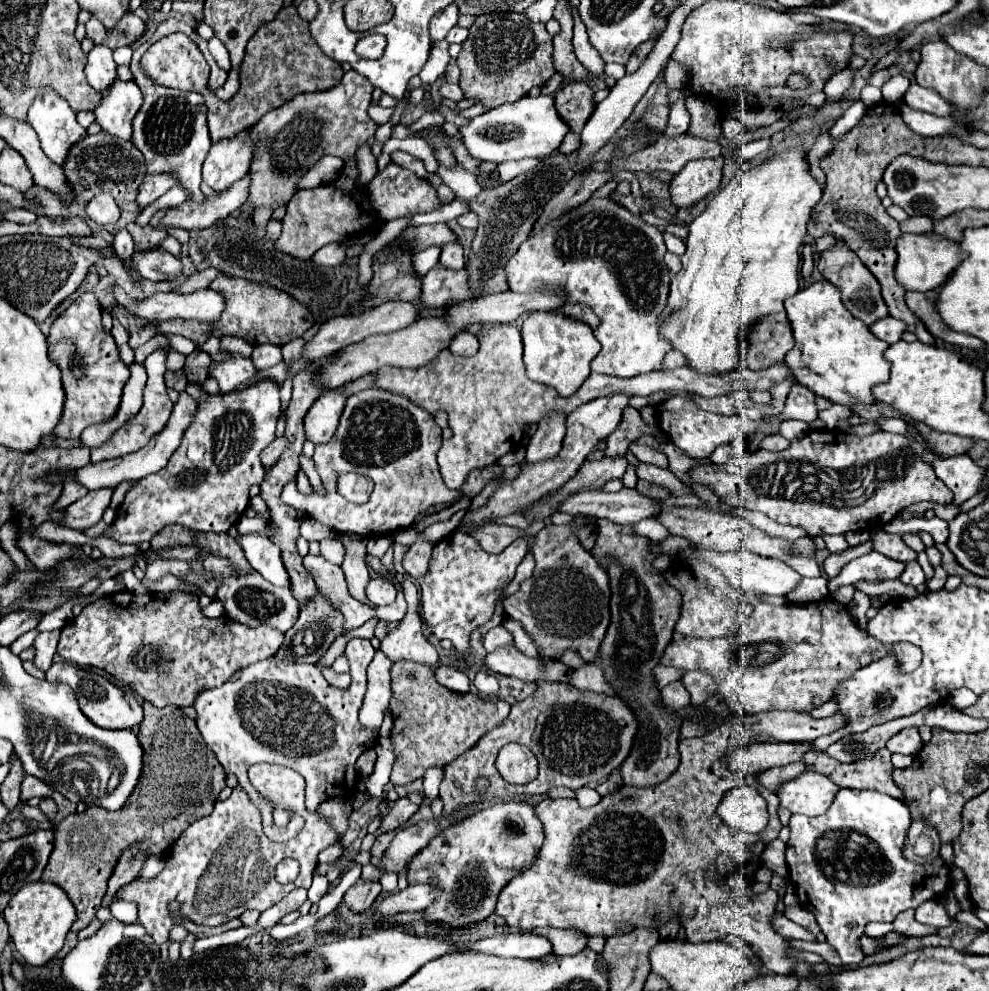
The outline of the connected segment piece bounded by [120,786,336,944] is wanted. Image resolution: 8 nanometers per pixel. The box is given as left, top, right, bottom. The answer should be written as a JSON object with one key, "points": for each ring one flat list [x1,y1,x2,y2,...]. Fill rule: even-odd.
{"points":[[236,786,232,796,224,802,216,802,214,812,190,824,182,836,172,844,166,856,164,870,152,880,136,880,122,888,120,900,132,900,138,904,138,922,154,938,156,944,168,942,168,930,174,924,168,902,178,900,182,904,182,916,202,926,218,926,232,918,238,918,244,910,264,912,280,902,294,888,310,888,312,874,318,866,318,852,330,844,336,844,334,828,322,816,306,814,304,828,288,842,272,842,262,830,260,808,252,804,246,790],[294,858,300,862,300,874,290,884,278,884,274,868,278,860]]}

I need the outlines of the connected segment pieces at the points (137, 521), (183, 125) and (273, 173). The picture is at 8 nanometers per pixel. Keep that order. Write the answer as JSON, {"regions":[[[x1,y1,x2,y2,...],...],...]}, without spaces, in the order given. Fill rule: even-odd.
{"regions":[[[262,380,262,384,254,384,242,392,230,392,224,396,214,396,198,408,198,416,186,430,180,448,168,460,168,466,154,476,146,476,134,484,134,488,126,494,122,502,122,510,118,510,116,520,104,536,118,540,120,544,138,544,148,542,156,532,170,524,182,524,190,530,198,532,228,532,230,526,238,522,248,506,248,490,254,484,264,480,266,470,260,466,260,452,274,440,276,420,280,414,280,388,270,384,270,380]],[[168,18,164,20,158,30,140,46,134,48,134,56,132,56,132,64,130,70,134,74,134,80,138,84,138,88,144,94,144,104,138,112,138,118,134,118,134,136,132,142,134,146,144,154,146,158,146,166,148,166,148,174,158,174,158,172,174,172,180,178,180,184,186,186,186,190,190,192,190,200,204,200,204,194,200,190,200,172,202,172,202,164,208,156,208,150,212,146,210,134,208,134,208,126,206,126,206,104,204,104,204,96,198,92,182,92,182,90,174,90,174,88,164,88,160,84,156,84,140,66,140,58,146,52,146,48,150,48,154,42,158,42,158,38,164,38,168,34,174,32,184,32,186,36,190,36,198,48,202,50,202,54,206,54,206,60,210,64,210,80,208,80,208,88,214,90,216,86,222,86,226,82,226,72,222,68,216,66,214,58,208,52,208,42,196,34,196,30,192,26,188,26,182,20,176,18]],[[350,70,344,74,338,86,322,92,298,94,294,100,290,100,290,104,268,112,248,130,256,146,250,166,252,186,248,196,254,210,258,206,278,208,280,204,286,204,296,192,296,182,322,156,330,154,344,160,346,156,354,156,356,148,374,136,378,124,374,124,366,112,372,102,372,90,374,86,364,76],[346,90,354,90,354,94,348,96]]]}

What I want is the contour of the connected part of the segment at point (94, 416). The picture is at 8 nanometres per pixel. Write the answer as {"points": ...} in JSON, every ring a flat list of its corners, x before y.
{"points":[[82,294,50,328,50,360,62,370,66,388,64,416,54,430,58,438,78,438,86,426,110,420,118,410,122,388,130,378,128,366,118,356,114,338,104,332,100,320,102,312,94,294]]}

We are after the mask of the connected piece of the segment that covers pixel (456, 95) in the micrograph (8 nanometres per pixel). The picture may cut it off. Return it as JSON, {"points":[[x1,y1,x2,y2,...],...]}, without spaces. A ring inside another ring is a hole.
{"points":[[444,84,444,86,440,88,440,94,442,94,444,98,448,98,448,100,454,100,454,102,464,100,464,94,462,94,460,86,454,86,454,84]]}

